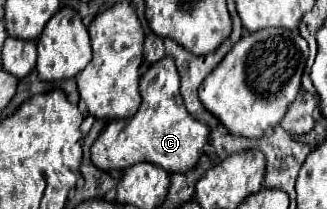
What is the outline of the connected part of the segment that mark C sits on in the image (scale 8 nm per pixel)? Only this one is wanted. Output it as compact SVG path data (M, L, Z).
M166 56L152 64L140 78L138 90L142 96L138 112L132 118L108 122L98 140L92 144L92 164L98 170L124 170L138 162L156 164L172 174L192 170L204 152L204 144L208 144L208 128L194 120L184 108L174 58Z

